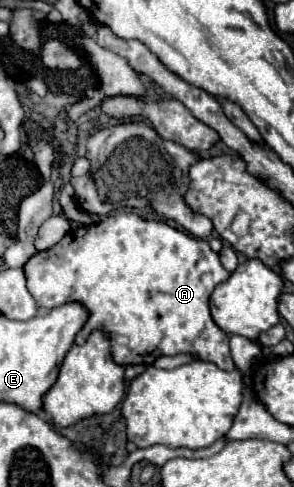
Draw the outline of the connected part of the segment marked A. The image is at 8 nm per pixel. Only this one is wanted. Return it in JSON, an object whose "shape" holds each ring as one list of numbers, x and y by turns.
{"shape":[[115,213,103,217,95,225,69,231,55,247,35,253,23,267,27,289,39,309,55,309,65,303,81,303,87,311,87,323,77,333,75,343,81,345,93,329,103,327,111,339,111,355,120,365,151,365,157,359,157,349,163,337,163,355,191,353,199,361,215,363,219,369,233,371,229,353,229,337,211,319,209,295,215,285,229,277,219,255,211,251,207,241,189,237,165,223,143,221,135,213]]}

